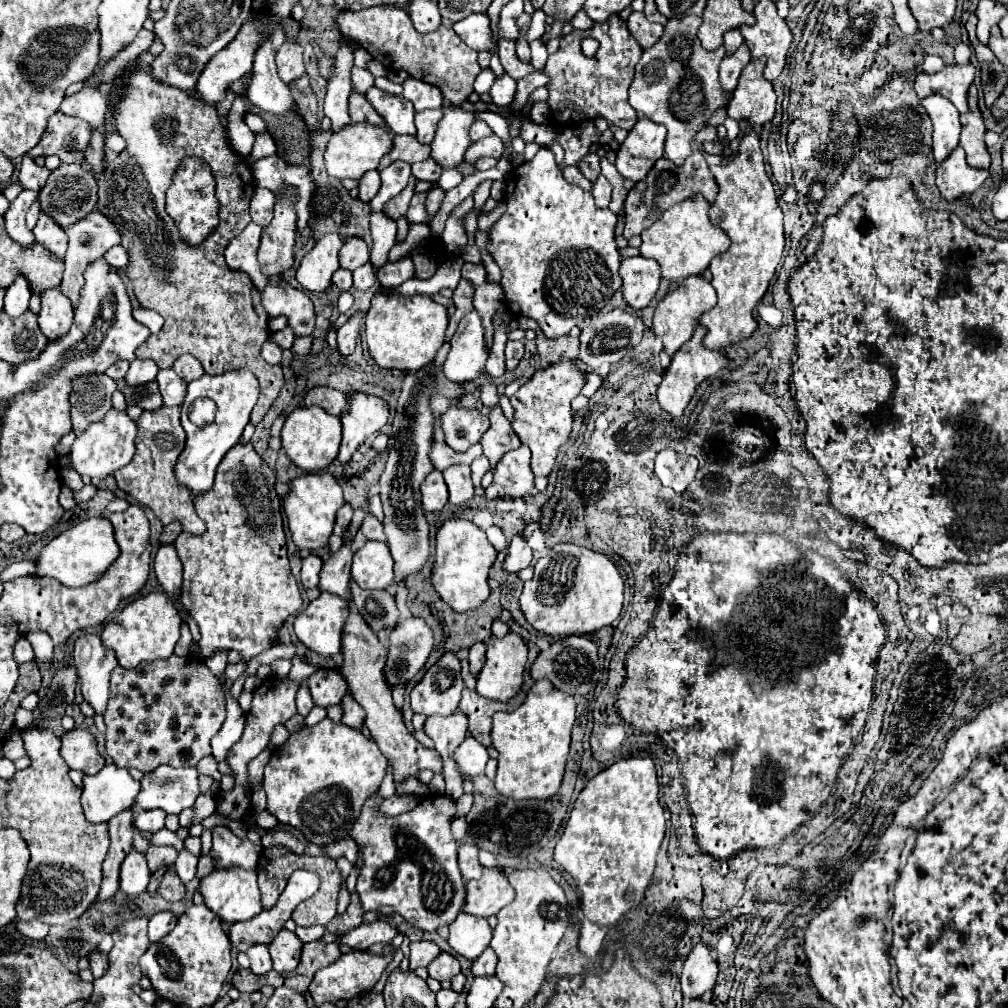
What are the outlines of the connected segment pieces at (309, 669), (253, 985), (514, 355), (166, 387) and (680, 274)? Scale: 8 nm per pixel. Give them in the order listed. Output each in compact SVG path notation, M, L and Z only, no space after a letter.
M295 656L291 662L289 677L296 682L300 682L300 684L318 670L318 667L305 663L298 656Z
M236 970L234 976L232 976L232 986L240 992L254 992L254 990L260 990L260 976L252 974L250 970Z
M508 340L506 342L506 370L514 370L520 362L522 354L524 354L524 344Z
M160 370L158 372L158 388L162 394L162 400L166 406L180 406L184 400L184 392L186 392L186 382L176 376L176 372L170 370Z
M696 196L694 200L682 200L668 208L650 228L646 228L640 238L640 256L654 258L660 264L660 276L672 282L680 282L686 276L702 274L710 260L728 250L728 236L720 232L720 228L712 228L708 220L710 204Z

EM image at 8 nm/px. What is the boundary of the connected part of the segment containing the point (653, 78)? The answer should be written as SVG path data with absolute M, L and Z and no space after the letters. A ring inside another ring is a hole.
M682 16L682 18L670 18L668 24L664 26L664 34L660 36L660 40L650 46L648 50L642 52L642 58L636 64L636 76L634 82L630 86L630 106L642 114L648 120L654 120L656 124L664 124L668 134L666 134L666 142L664 142L664 158L668 158L670 162L674 162L676 166L682 166L684 160L692 154L692 138L694 134L704 128L710 120L710 116L718 110L728 106L732 94L726 92L720 86L718 80L718 66L726 54L724 46L720 46L718 50L704 50L696 30L702 24L700 16Z

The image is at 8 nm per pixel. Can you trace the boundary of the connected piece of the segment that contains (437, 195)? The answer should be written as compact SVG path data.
M432 188L432 190L428 192L428 196L426 196L426 210L428 210L430 218L438 212L442 198L444 198L444 190L442 190L442 188Z

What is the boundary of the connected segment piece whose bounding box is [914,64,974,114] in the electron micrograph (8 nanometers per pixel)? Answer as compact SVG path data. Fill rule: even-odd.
M948 64L936 74L924 74L920 72L914 82L914 90L918 98L930 96L930 94L942 94L948 98L960 114L968 108L968 86L974 80L974 66L972 64Z

